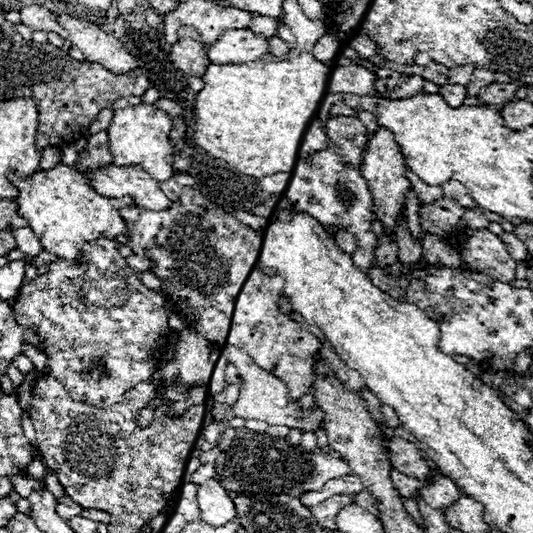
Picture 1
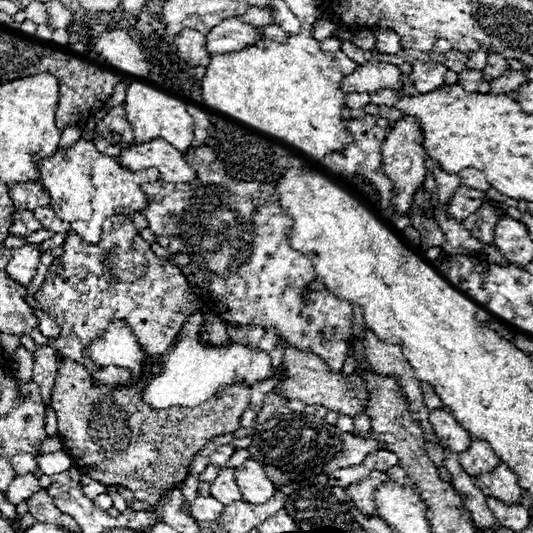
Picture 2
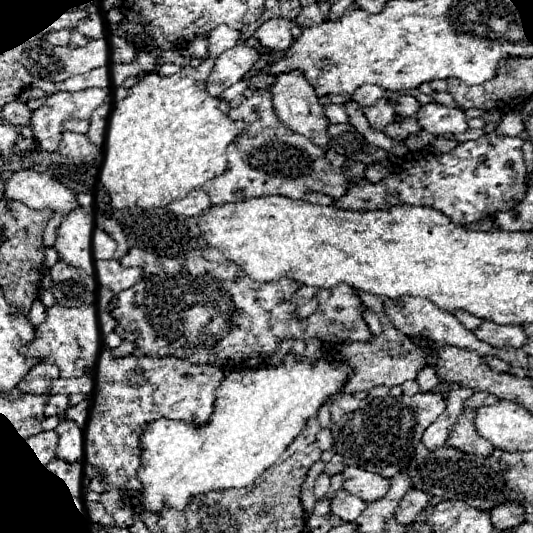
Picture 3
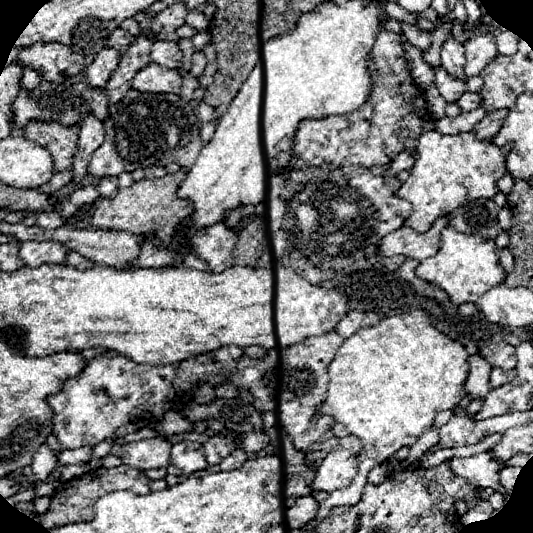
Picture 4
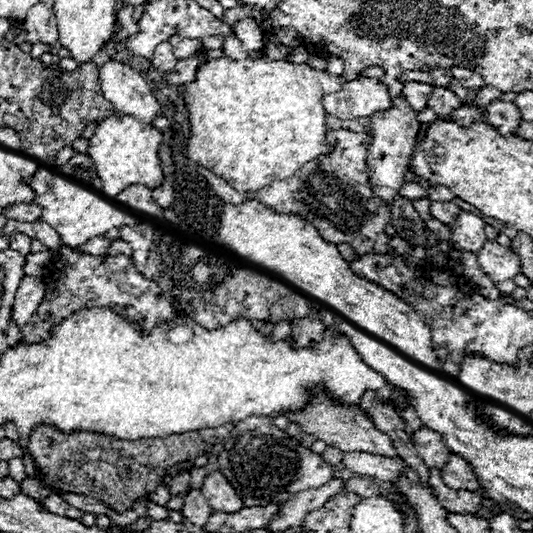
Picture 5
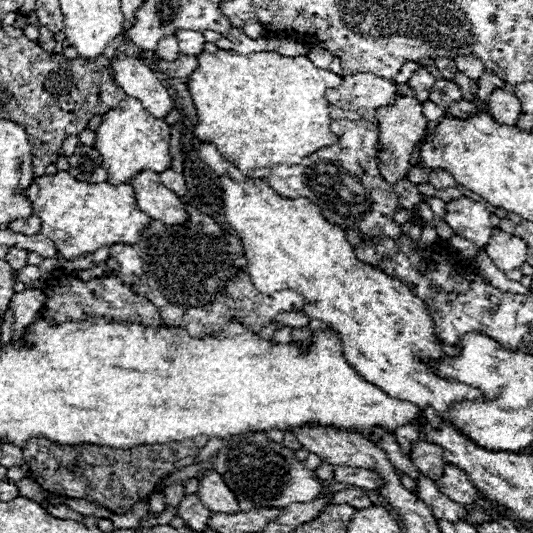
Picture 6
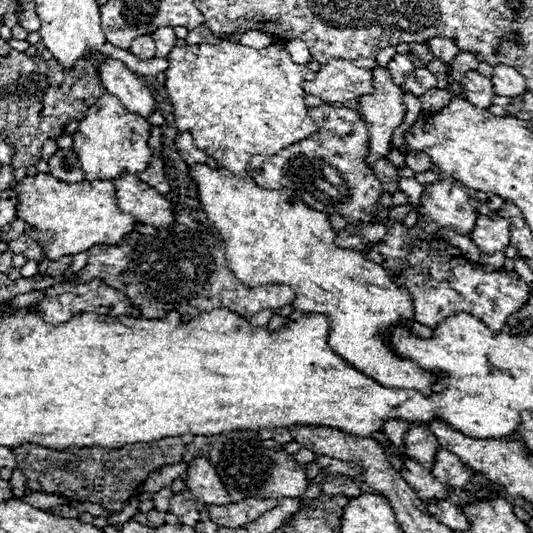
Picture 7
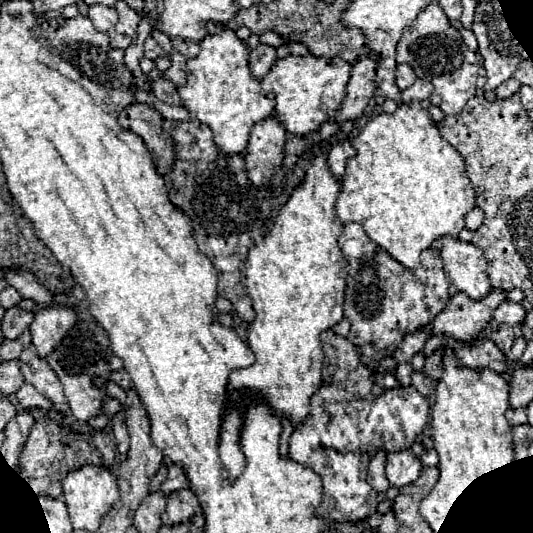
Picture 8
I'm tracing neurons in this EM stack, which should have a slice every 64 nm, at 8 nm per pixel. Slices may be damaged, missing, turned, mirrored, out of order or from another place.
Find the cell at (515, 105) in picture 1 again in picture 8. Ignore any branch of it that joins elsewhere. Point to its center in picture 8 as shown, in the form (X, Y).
(525, 381)

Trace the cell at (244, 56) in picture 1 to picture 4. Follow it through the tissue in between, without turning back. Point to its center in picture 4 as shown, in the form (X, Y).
(475, 384)

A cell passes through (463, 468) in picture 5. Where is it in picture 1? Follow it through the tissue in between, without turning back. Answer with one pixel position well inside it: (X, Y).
(443, 491)

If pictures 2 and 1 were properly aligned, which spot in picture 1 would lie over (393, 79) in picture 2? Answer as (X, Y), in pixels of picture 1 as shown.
(369, 86)

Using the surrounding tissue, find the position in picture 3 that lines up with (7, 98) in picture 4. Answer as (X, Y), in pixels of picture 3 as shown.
(509, 492)

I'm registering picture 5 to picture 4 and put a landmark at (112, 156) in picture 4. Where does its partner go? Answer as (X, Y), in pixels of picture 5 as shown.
(310, 469)

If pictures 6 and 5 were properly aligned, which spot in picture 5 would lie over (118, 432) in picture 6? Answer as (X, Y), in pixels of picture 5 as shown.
(121, 426)

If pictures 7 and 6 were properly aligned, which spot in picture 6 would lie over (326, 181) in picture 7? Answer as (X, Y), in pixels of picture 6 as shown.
(345, 191)

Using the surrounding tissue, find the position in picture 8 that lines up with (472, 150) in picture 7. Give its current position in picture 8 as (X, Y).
(465, 414)

